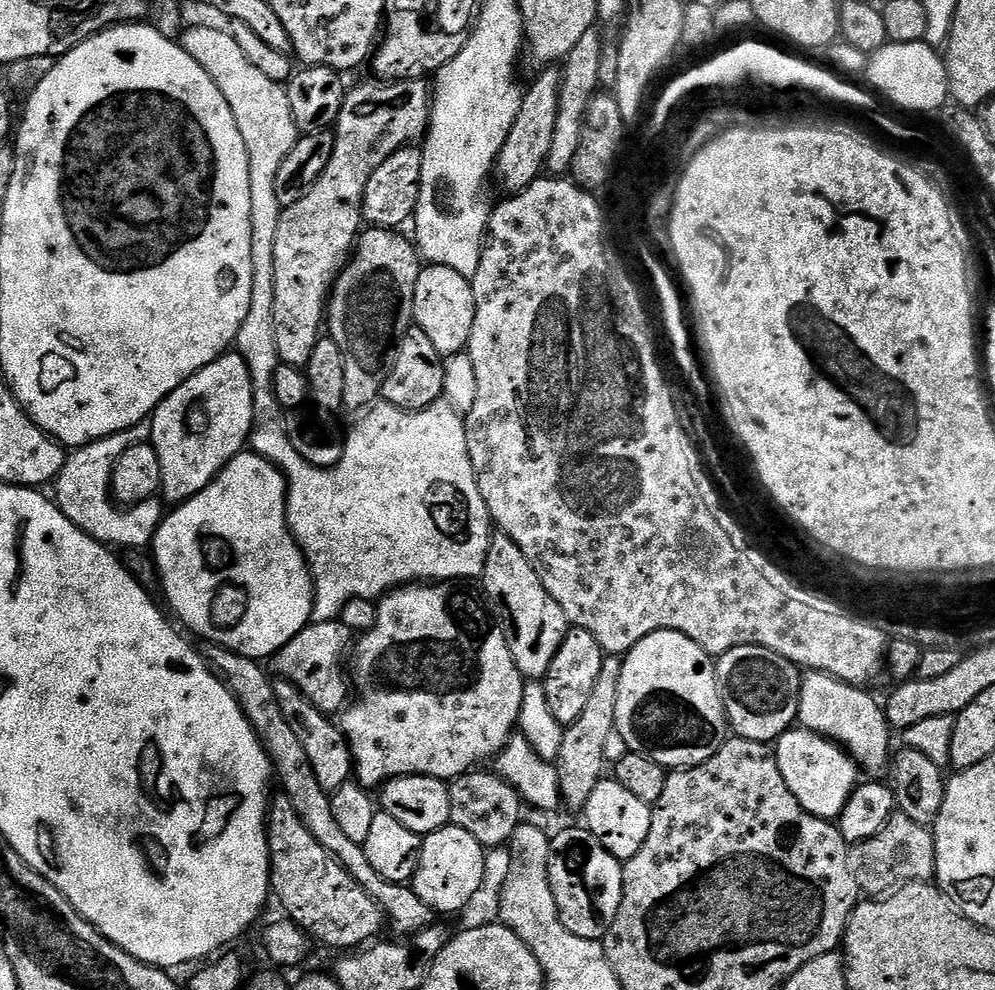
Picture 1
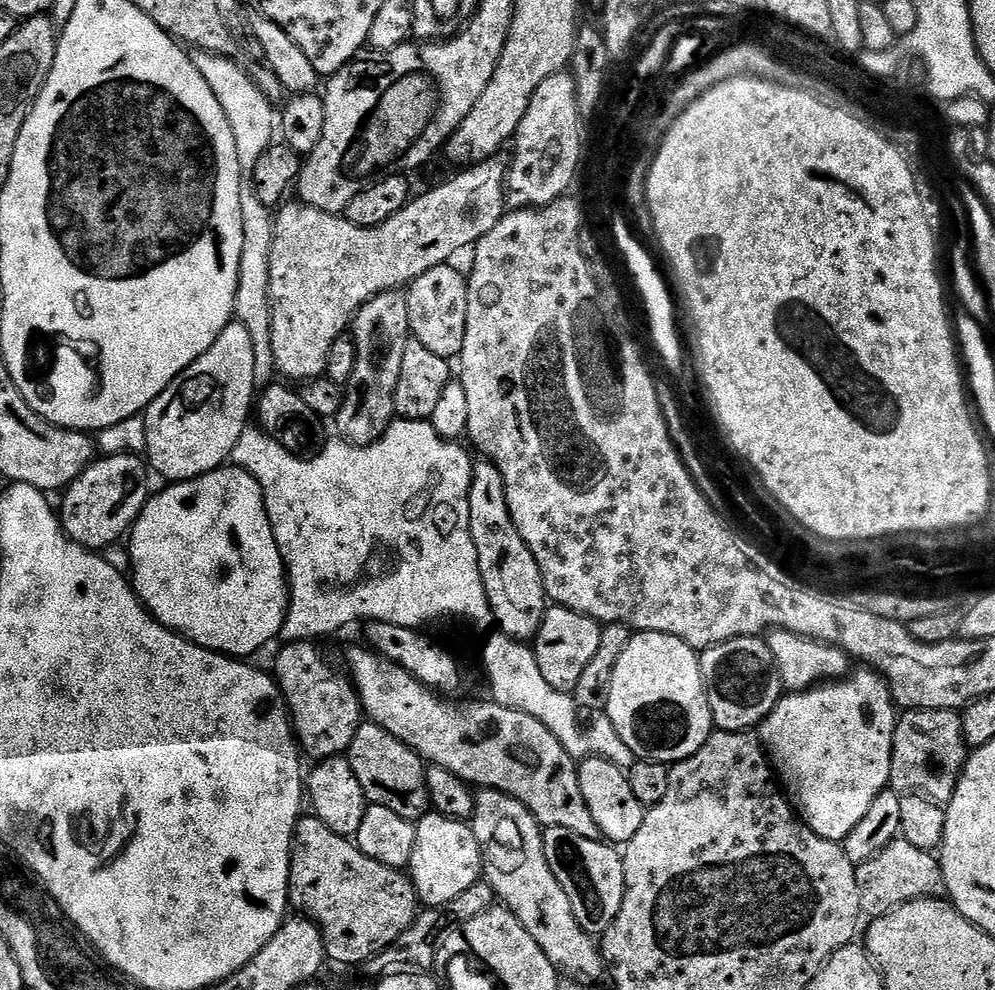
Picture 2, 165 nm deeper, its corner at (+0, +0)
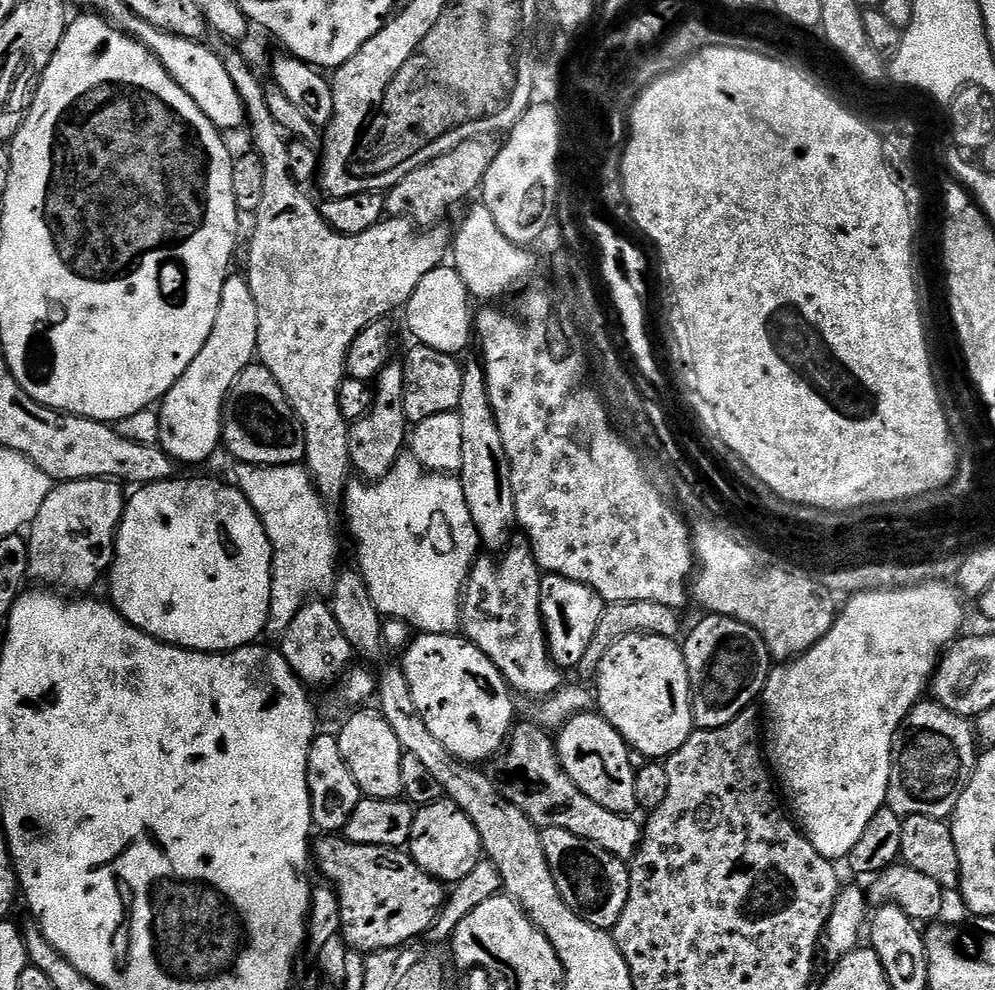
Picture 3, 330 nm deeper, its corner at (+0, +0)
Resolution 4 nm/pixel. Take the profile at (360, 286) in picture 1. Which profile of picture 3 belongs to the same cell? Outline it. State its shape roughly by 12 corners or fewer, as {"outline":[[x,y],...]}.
{"outline":[[390,362],[348,425],[350,462],[381,480],[406,448],[406,374]]}

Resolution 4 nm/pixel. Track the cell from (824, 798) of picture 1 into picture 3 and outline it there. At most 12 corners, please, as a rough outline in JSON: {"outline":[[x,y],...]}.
{"outline":[[951,583],[843,601],[769,671],[762,751],[833,862],[961,635]]}

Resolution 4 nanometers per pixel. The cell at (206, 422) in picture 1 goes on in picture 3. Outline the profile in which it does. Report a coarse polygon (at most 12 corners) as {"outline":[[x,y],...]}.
{"outline":[[229,275],[218,318],[159,401],[160,447],[200,464],[222,444],[234,378],[257,359],[258,306]]}

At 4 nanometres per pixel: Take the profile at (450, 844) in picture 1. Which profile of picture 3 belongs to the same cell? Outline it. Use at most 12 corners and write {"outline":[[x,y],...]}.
{"outline":[[447,798],[417,811],[406,848],[459,884],[482,863],[474,822]]}

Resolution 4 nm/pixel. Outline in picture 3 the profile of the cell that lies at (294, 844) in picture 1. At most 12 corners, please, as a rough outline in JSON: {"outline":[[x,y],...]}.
{"outline":[[336,834],[314,864],[351,951],[423,937],[446,888],[407,851]]}

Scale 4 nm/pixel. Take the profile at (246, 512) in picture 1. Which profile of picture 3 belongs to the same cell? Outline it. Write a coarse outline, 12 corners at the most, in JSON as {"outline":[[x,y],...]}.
{"outline":[[231,483],[127,497],[108,588],[147,636],[265,635],[272,547]]}

